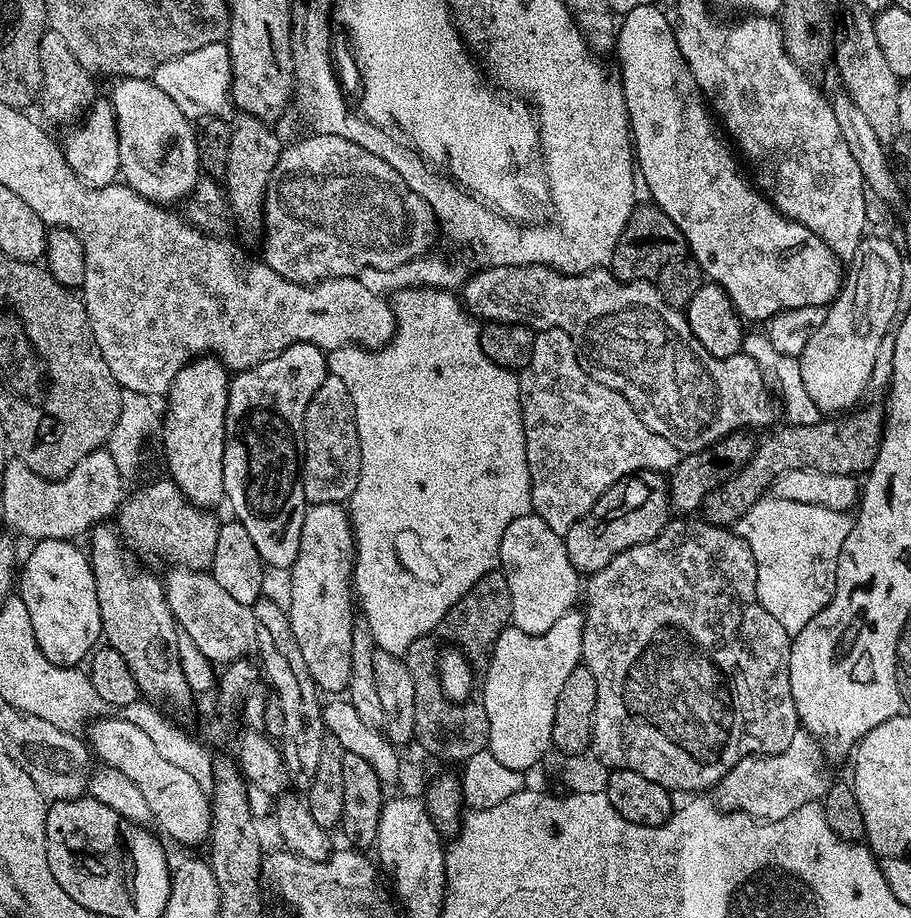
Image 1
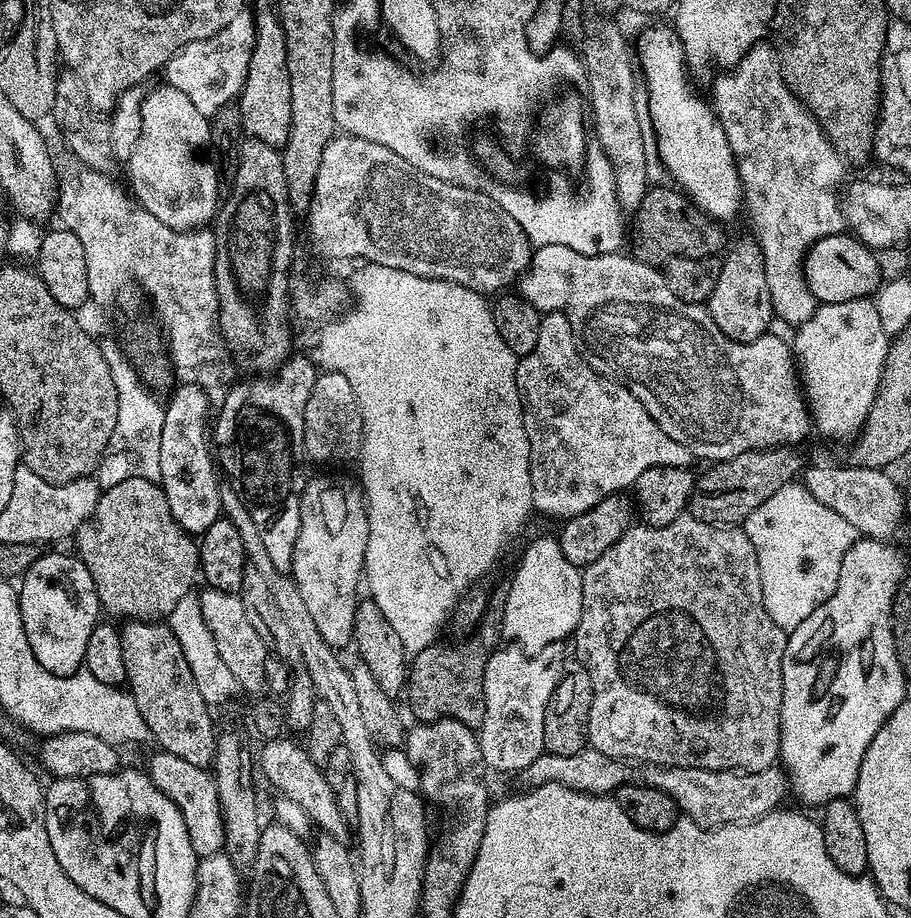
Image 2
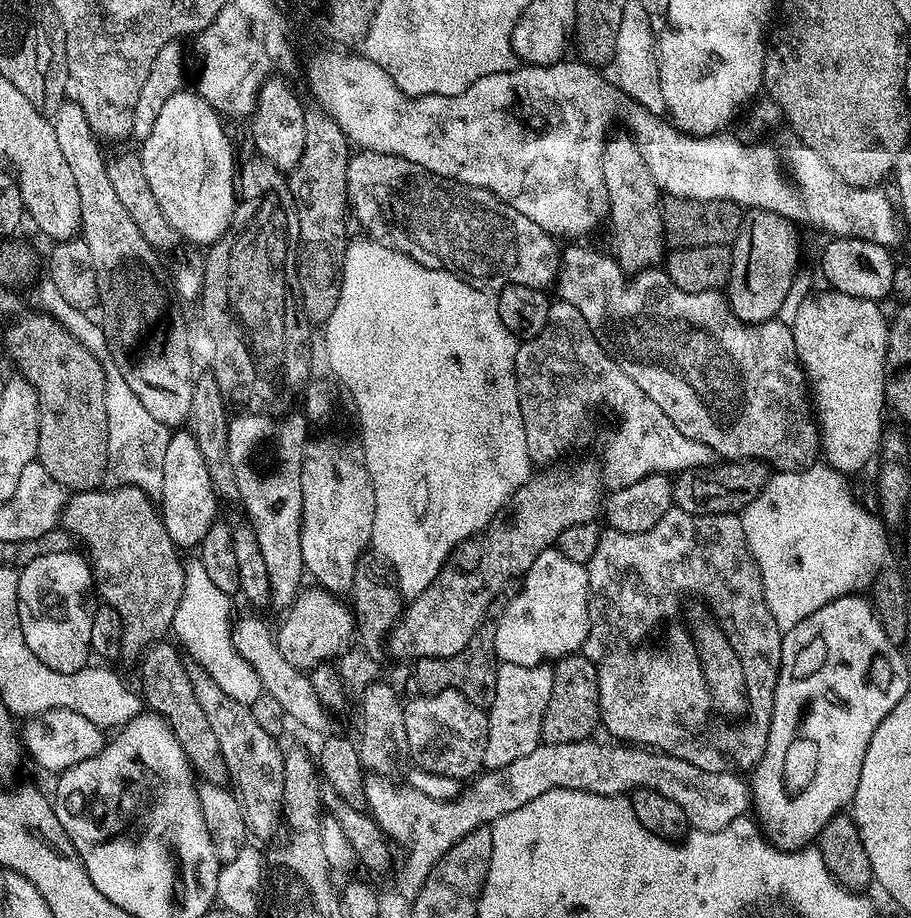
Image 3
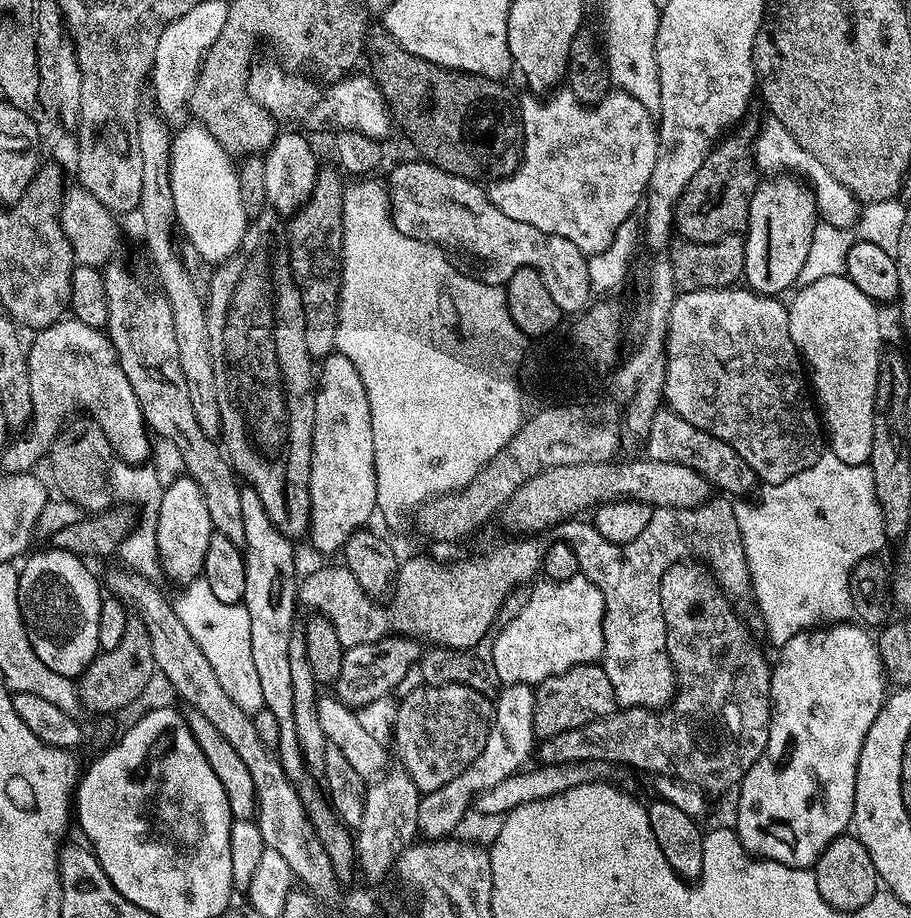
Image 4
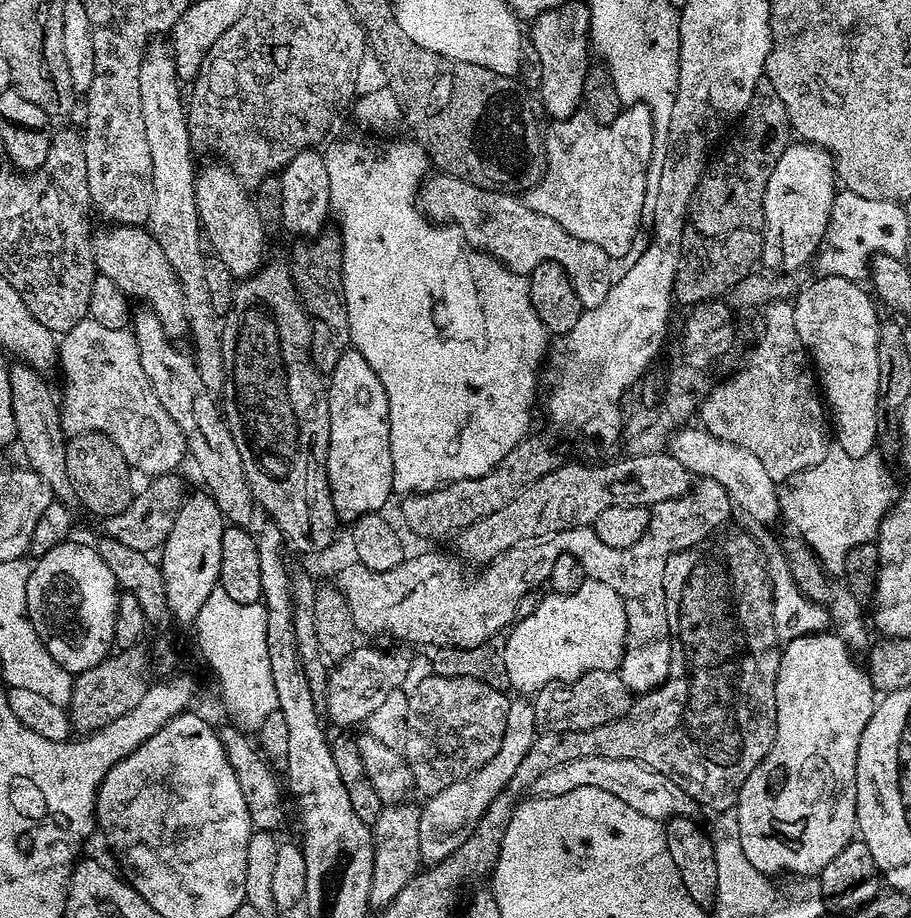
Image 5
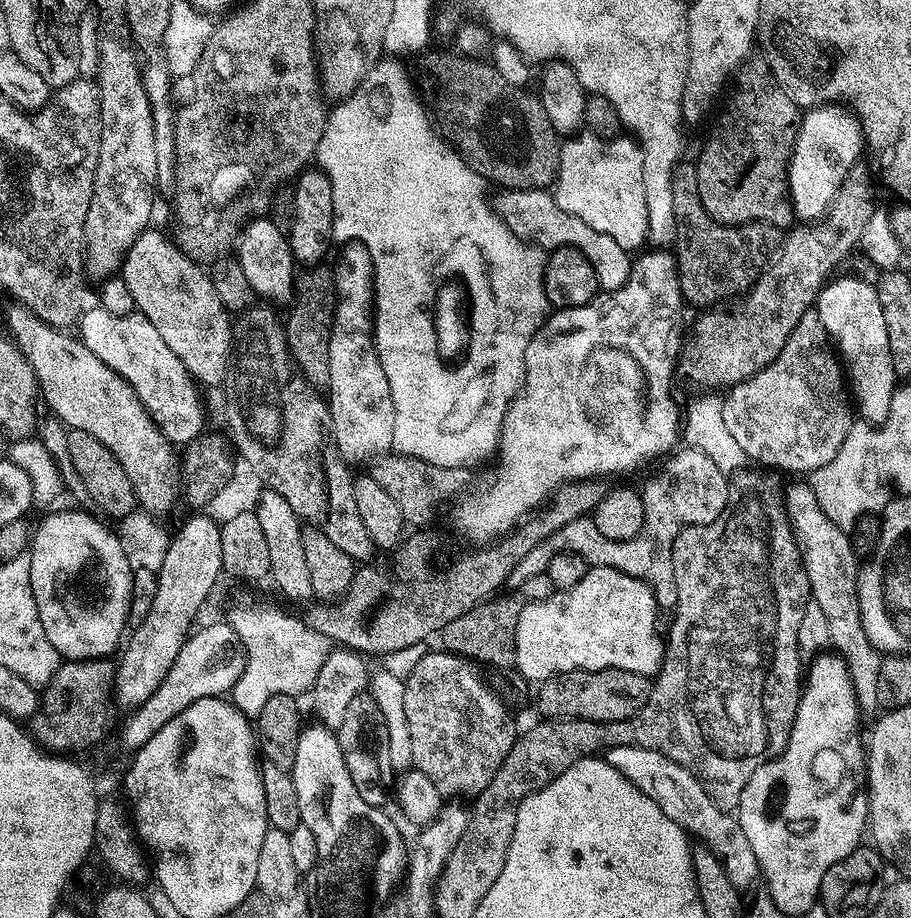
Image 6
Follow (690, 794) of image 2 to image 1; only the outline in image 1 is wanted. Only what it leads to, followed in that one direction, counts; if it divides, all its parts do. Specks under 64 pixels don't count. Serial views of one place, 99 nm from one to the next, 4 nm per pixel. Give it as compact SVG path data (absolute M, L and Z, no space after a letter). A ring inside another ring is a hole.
M798 730L785 752L742 758L716 783L714 803L725 812L744 812L761 822L781 820L802 806L817 803L828 791L830 779L824 773L824 763L821 745L807 732Z

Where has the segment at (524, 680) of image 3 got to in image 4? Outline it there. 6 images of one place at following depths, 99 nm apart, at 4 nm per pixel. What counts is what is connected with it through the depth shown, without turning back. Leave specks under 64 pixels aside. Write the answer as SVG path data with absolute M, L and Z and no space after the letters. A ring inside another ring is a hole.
M509 684L495 697L492 725L482 752L474 759L473 764L464 773L458 774L453 781L441 789L425 791L420 797L417 829L421 833L424 831L429 841L451 837L455 833L452 831L463 822L464 815L467 812L469 814L477 793L490 789L503 779L510 778L528 764L526 763L528 755L531 752L533 755L534 745L538 740L534 730L535 709L536 694L531 684Z

